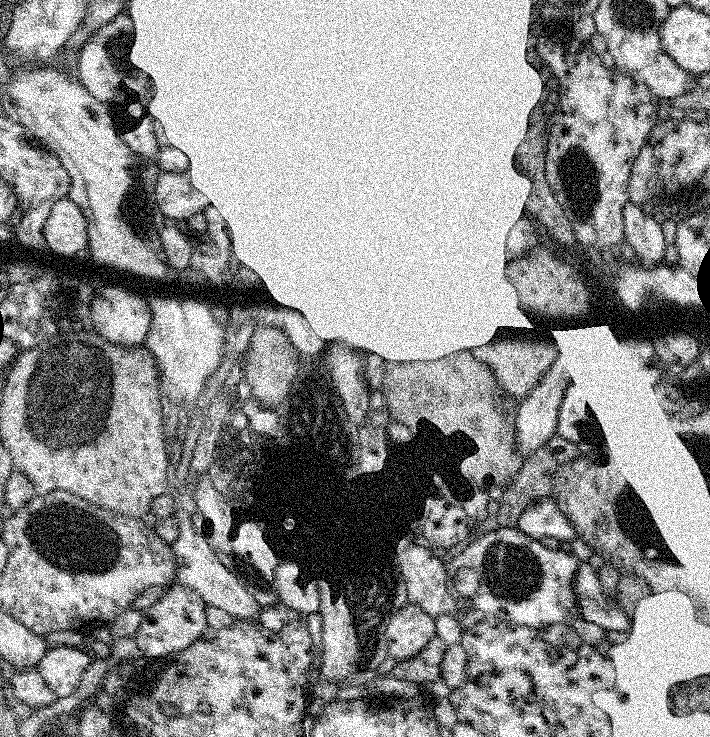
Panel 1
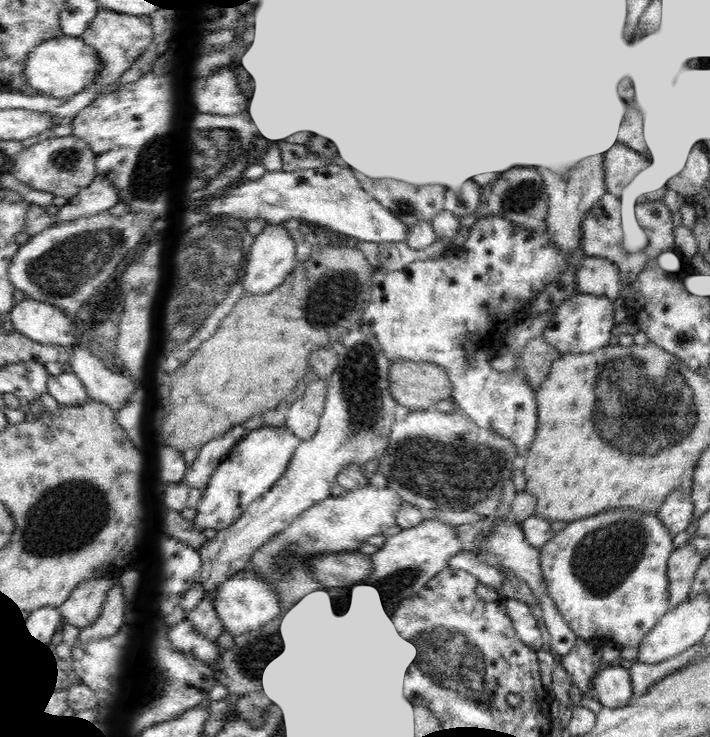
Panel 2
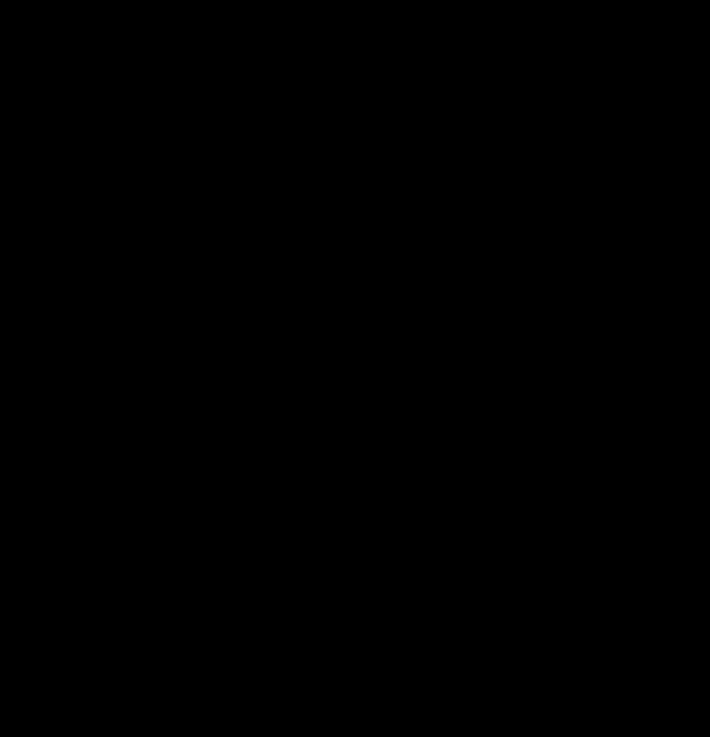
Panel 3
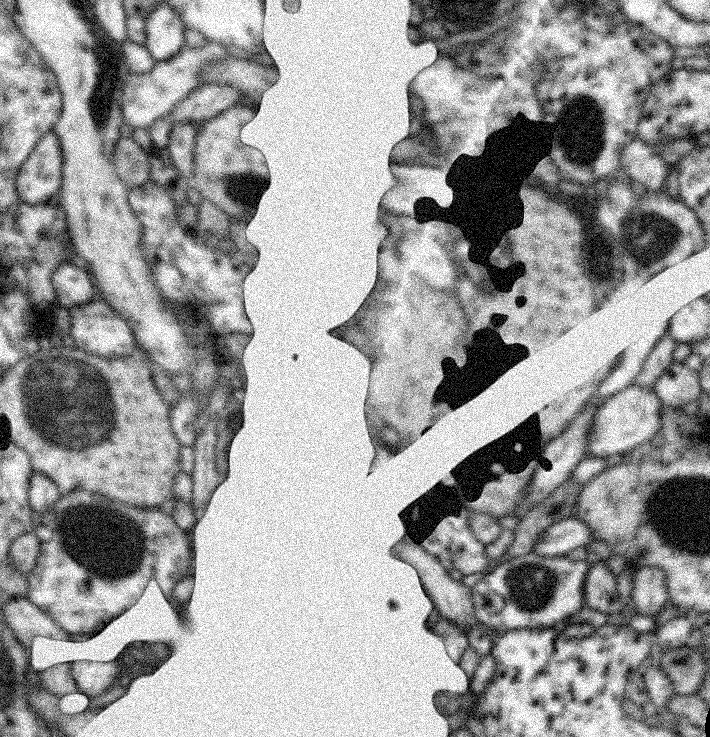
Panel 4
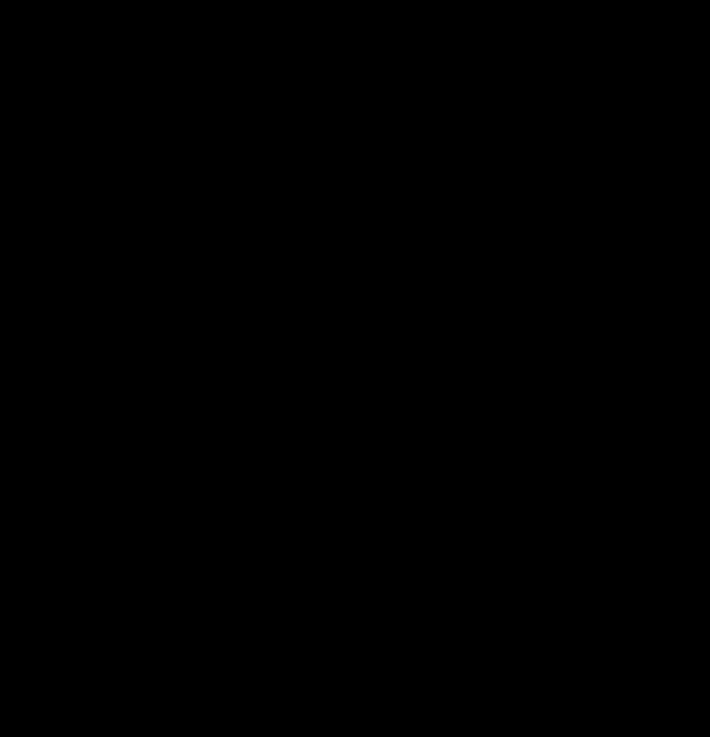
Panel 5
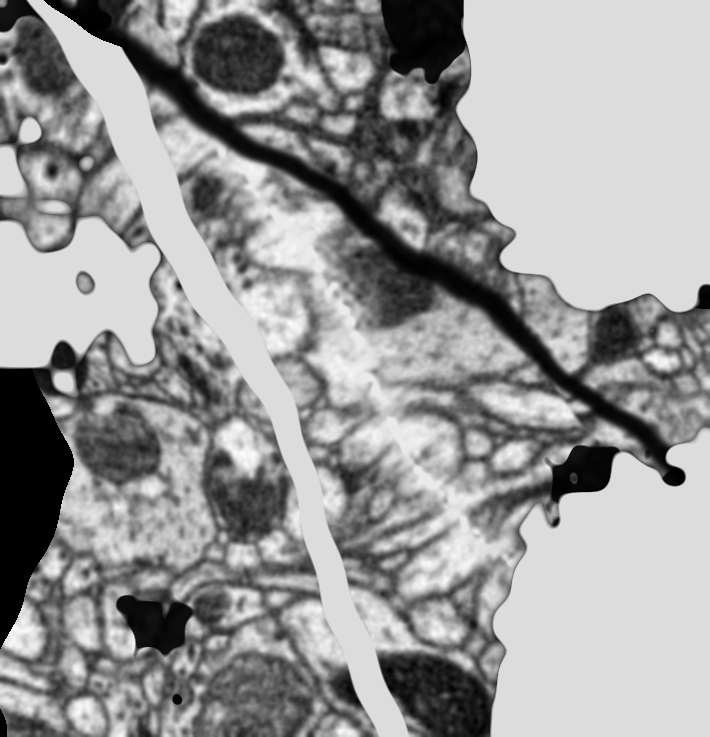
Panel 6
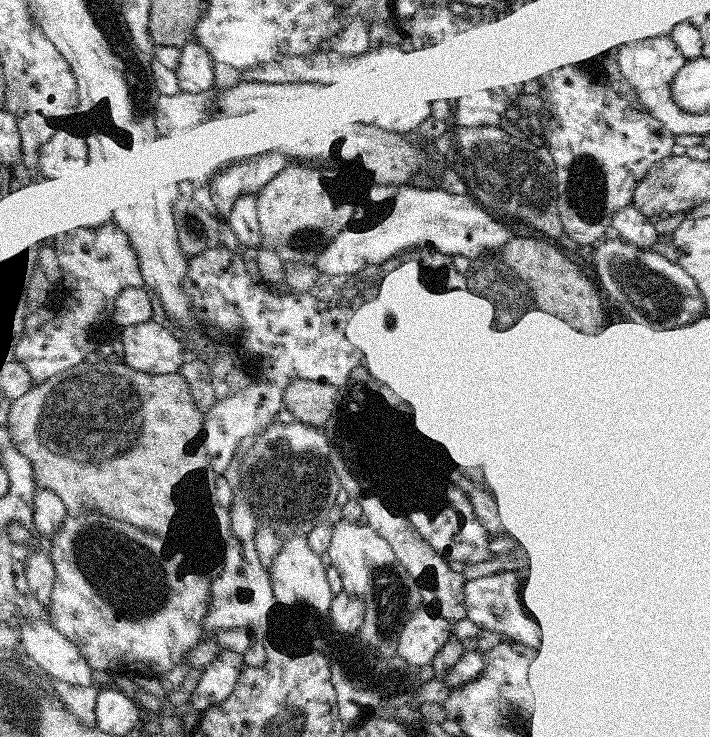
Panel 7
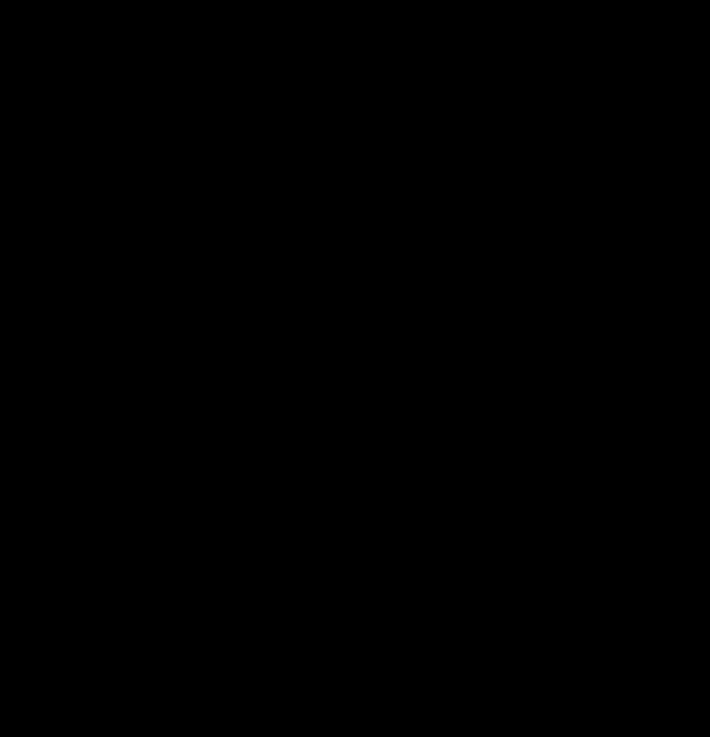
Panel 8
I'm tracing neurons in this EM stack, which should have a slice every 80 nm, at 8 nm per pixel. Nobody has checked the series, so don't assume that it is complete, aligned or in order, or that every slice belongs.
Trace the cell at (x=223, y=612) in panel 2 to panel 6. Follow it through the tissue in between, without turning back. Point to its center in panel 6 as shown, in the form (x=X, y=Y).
(x=438, y=621)

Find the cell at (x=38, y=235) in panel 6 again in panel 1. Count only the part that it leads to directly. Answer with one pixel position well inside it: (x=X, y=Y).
(x=67, y=233)

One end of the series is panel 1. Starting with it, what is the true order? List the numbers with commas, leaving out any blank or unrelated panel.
1, 4, 7, 2, 6

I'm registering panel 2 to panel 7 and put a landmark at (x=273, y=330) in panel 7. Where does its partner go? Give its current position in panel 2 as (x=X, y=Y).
(x=451, y=303)

